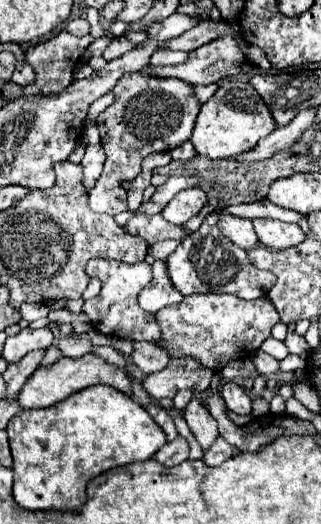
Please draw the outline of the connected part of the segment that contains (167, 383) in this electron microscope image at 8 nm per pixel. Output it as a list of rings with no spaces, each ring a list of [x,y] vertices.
[[[169,360],[169,364],[161,370],[161,372],[155,372],[155,374],[147,374],[143,378],[143,388],[147,390],[147,394],[155,400],[161,400],[161,398],[173,398],[177,390],[183,390],[183,388],[191,388],[195,392],[205,392],[209,388],[209,382],[211,382],[211,376],[215,372],[211,372],[209,368],[203,368],[201,364],[195,364],[195,360]]]

